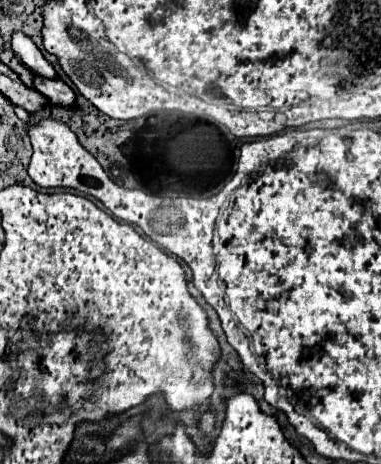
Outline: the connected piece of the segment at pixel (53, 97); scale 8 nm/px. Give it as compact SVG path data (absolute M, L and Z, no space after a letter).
M35 77L35 89L43 93L49 103L65 107L65 109L77 109L75 105L75 93L71 87L67 87L63 81L57 79L45 79L45 77Z

